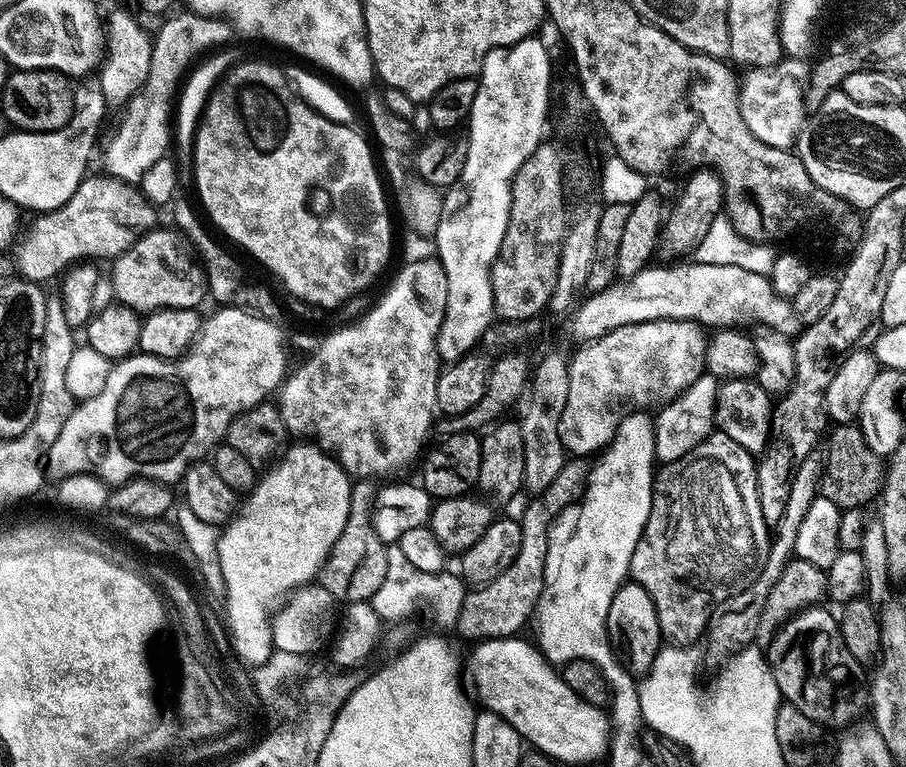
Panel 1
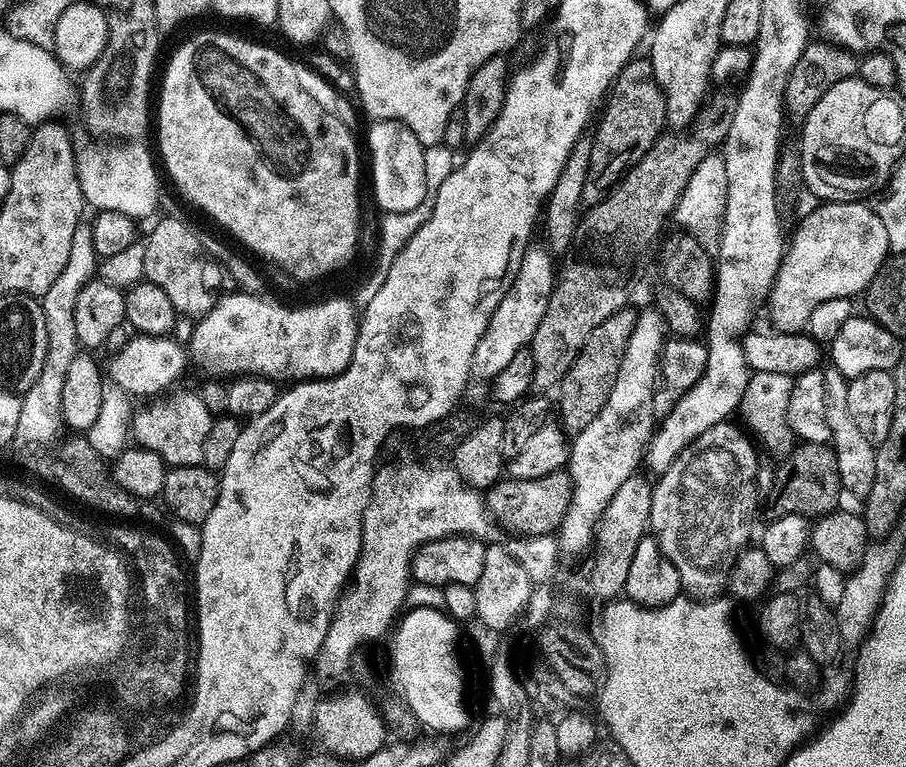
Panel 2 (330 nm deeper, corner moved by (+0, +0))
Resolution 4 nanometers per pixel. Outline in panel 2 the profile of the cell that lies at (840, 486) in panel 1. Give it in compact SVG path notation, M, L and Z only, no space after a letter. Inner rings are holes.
M797 443L775 469L775 484L770 493L768 516L775 518L791 512L805 518L817 518L833 511L840 498L840 479L836 454L828 444Z

